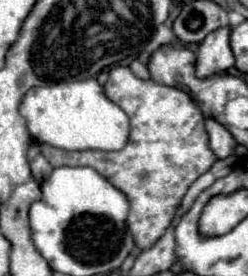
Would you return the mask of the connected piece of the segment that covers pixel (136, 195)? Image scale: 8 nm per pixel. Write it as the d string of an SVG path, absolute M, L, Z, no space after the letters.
M113 67L109 71L105 91L107 97L131 119L131 135L125 149L109 153L63 151L51 145L41 145L41 153L53 167L87 165L117 185L131 203L127 225L135 243L139 249L149 249L169 227L189 185L195 183L217 161L217 157L207 145L203 115L183 89L157 85L151 79L137 79L129 67Z

